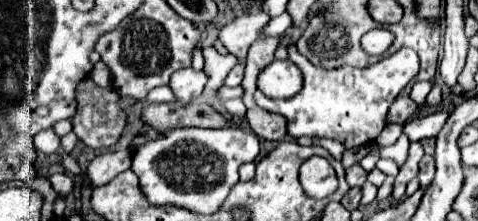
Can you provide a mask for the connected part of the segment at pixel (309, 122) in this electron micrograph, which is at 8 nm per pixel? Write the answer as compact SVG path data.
M289 46L289 60L293 60L305 76L303 90L293 98L271 99L257 89L254 93L255 104L267 112L285 116L287 132L293 138L333 138L345 148L363 146L379 136L379 132L387 124L385 118L389 106L419 72L419 58L411 48L401 48L399 52L383 58L371 68L343 66L333 70L321 70L315 68L309 60L305 60L295 46Z

